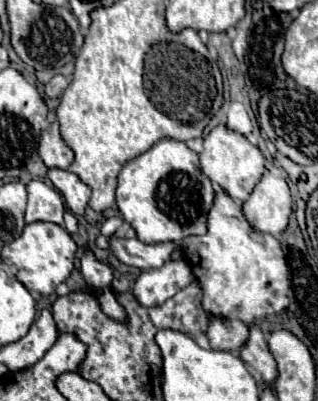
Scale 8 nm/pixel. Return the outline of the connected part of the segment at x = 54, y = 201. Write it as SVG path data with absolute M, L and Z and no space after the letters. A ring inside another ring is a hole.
M33 179L27 183L27 193L29 193L27 213L25 213L27 223L49 221L49 223L63 225L65 205L63 205L61 193L55 187L47 185L45 181Z

